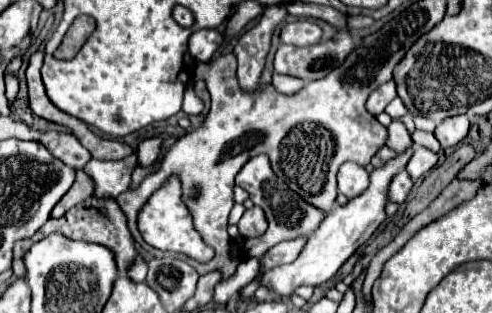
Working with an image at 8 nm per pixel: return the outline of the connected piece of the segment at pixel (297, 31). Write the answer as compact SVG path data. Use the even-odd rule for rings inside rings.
M309 20L289 22L281 30L281 42L293 44L293 46L317 44L321 40L321 36L323 36L323 30L315 22L309 22Z

